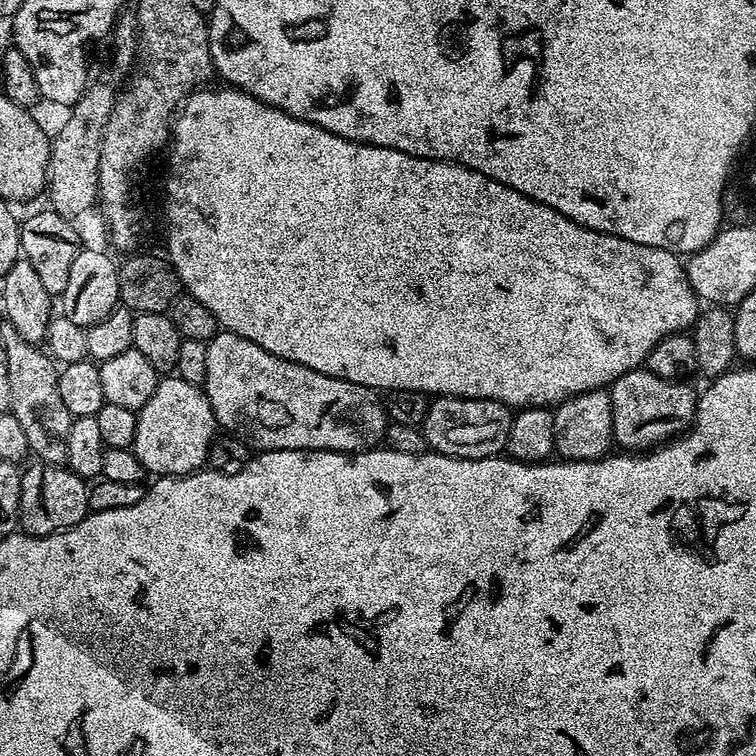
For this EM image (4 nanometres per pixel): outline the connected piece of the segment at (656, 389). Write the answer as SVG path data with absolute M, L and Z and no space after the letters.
M641 366L622 374L610 385L612 397L612 439L628 454L644 454L679 437L696 419L697 389L682 380L658 378L658 374Z

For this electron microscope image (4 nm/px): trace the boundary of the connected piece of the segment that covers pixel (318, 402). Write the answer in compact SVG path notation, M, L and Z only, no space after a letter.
M217 331L216 337L207 341L206 378L202 385L210 406L216 415L217 425L227 435L260 452L278 450L319 450L322 452L362 452L372 450L385 439L390 419L381 397L371 388L364 388L349 380L339 380L295 364L281 356L262 350L254 342L236 332Z

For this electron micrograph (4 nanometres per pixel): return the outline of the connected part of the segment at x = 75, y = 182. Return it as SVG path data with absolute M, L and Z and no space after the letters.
M89 87L84 95L71 105L64 125L51 137L48 146L47 191L52 191L51 211L67 220L93 211L98 204L98 170L100 169L100 134L110 116L114 92L108 88Z

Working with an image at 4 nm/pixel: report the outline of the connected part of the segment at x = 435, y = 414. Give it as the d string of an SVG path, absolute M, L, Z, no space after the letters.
M437 395L426 410L422 433L427 447L433 453L441 456L453 456L455 460L491 460L499 457L507 449L513 415L513 409L497 400Z

